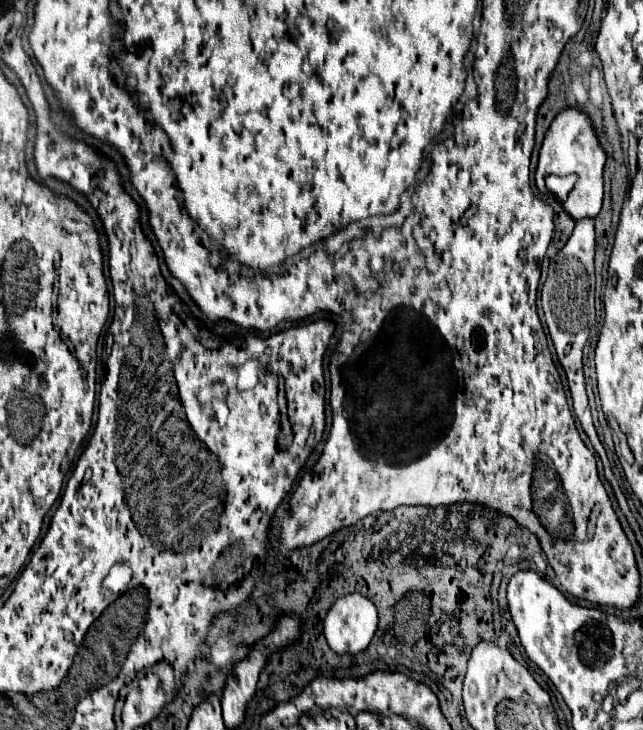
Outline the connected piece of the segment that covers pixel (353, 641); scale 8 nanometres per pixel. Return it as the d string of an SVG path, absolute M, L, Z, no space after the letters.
M358 593L338 599L324 619L324 635L332 651L340 655L364 653L378 629L374 603Z

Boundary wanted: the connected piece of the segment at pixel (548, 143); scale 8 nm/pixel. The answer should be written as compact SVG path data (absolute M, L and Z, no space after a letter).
M566 109L562 111L554 123L550 125L542 149L540 149L540 161L536 169L536 185L538 189L544 187L544 179L548 175L576 175L578 183L574 191L570 193L568 201L564 203L564 211L574 219L594 219L600 213L602 207L602 197L604 197L604 181L602 181L602 171L604 171L604 161L606 155L602 147L598 145L598 139L594 135L594 129L584 113L578 109Z

